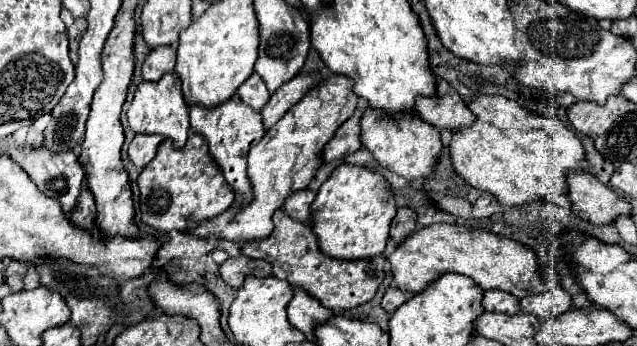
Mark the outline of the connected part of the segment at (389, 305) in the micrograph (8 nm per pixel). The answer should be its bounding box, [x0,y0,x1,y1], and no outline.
[382,287,414,313]

